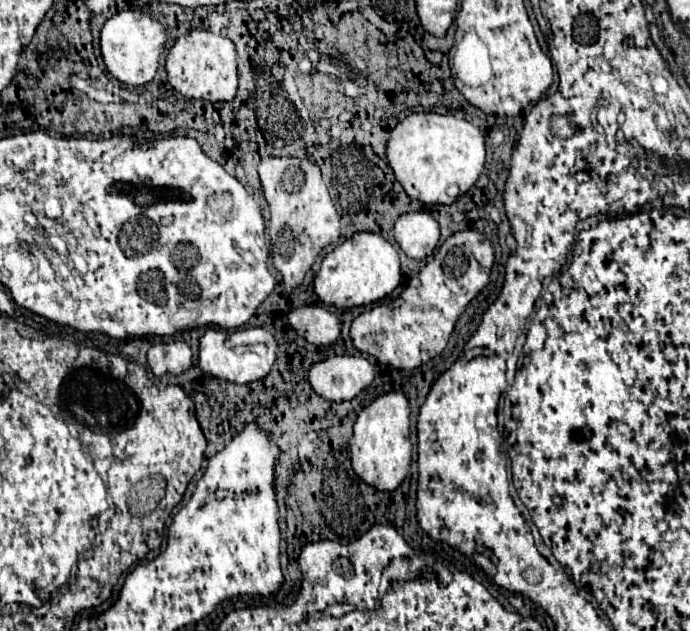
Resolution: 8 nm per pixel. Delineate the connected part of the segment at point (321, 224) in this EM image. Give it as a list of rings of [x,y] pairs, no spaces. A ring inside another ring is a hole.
[[[264,157],[258,165],[264,195],[270,207],[270,243],[272,263],[282,275],[286,295],[302,285],[306,273],[312,269],[320,251],[338,241],[340,237],[340,215],[328,195],[328,189],[320,177],[320,167],[308,159],[276,159]]]

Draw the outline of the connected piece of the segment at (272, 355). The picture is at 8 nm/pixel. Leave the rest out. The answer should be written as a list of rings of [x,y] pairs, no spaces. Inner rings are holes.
[[[252,326],[250,329],[238,329],[238,331],[222,331],[222,329],[208,329],[204,337],[200,339],[200,353],[198,353],[198,365],[204,373],[226,379],[230,383],[252,383],[264,379],[274,361],[276,361],[278,345],[272,334],[272,330],[266,326]]]

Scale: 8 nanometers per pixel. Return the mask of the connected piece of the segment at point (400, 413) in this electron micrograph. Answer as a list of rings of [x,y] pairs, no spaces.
[[[388,393],[372,401],[356,419],[354,437],[350,441],[350,459],[354,473],[378,491],[394,491],[410,473],[412,443],[408,439],[410,405],[402,393]]]

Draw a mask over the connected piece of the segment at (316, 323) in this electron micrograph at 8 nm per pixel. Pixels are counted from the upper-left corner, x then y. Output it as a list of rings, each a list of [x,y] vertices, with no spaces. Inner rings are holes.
[[[300,307],[288,313],[288,323],[300,337],[314,345],[334,345],[340,339],[340,319],[324,307]]]

